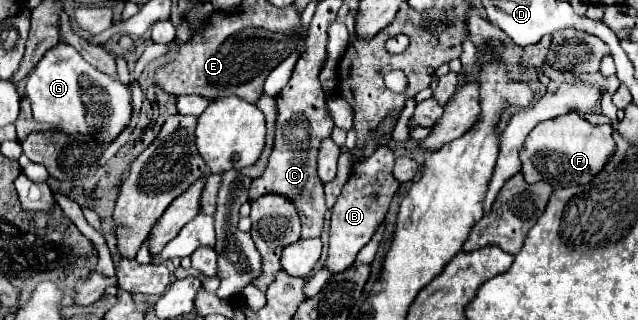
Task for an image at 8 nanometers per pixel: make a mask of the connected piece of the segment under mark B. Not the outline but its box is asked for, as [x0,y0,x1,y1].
[325,146,399,272]

